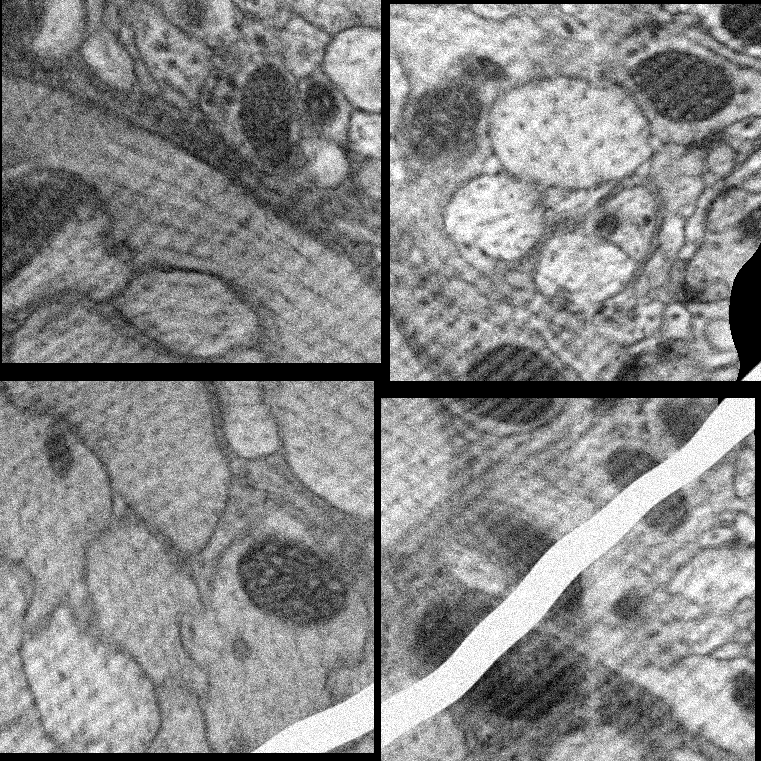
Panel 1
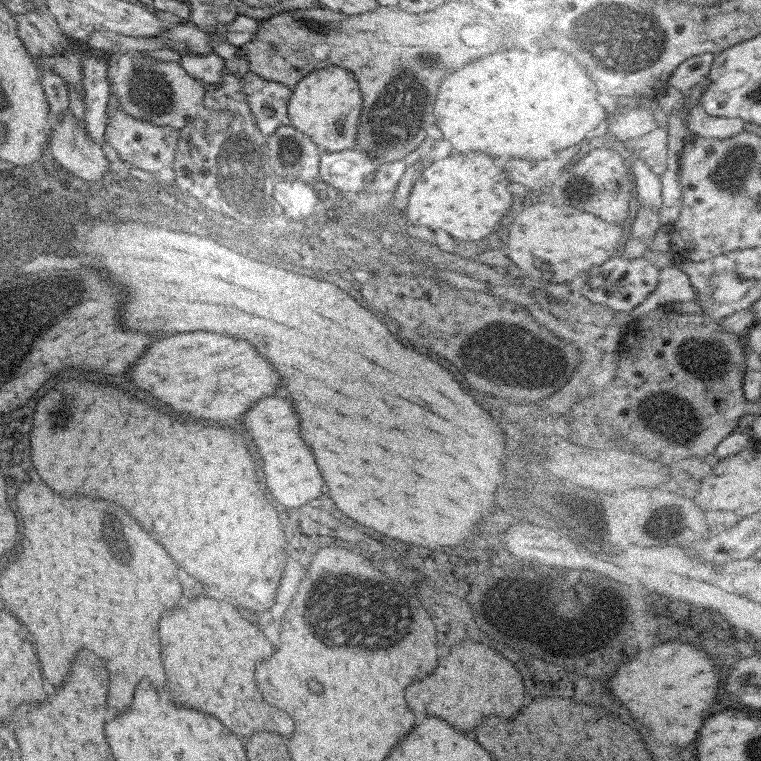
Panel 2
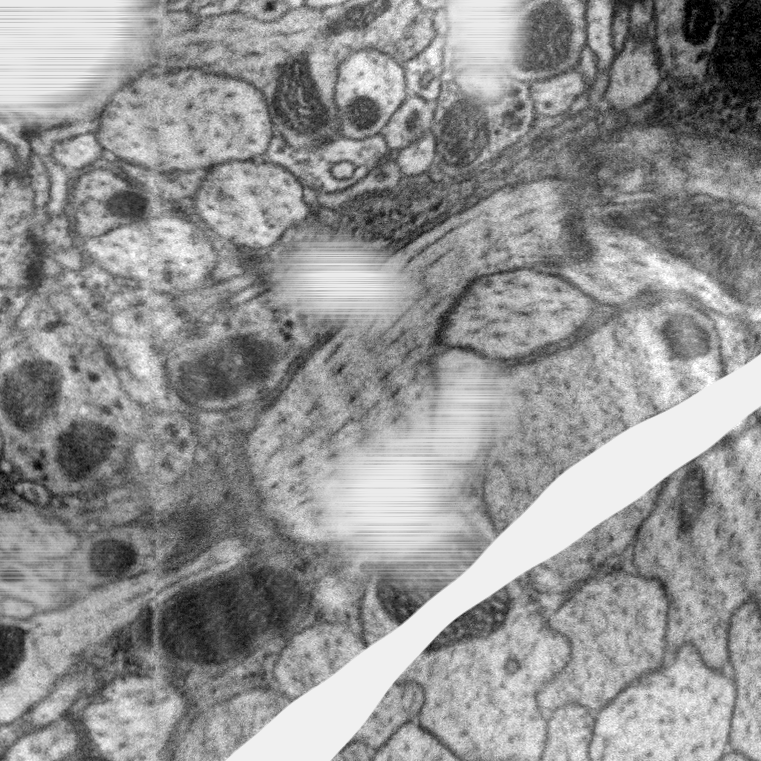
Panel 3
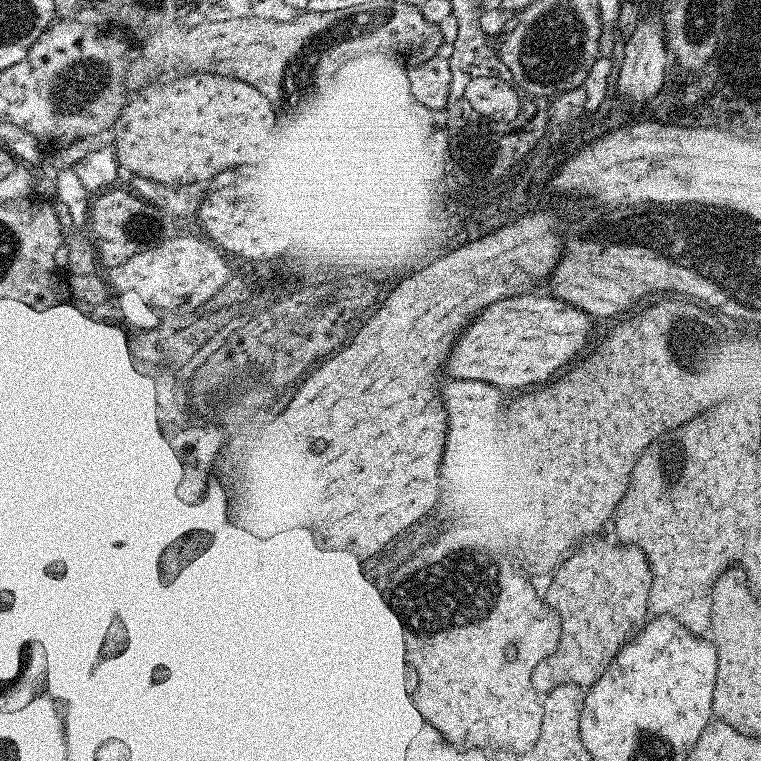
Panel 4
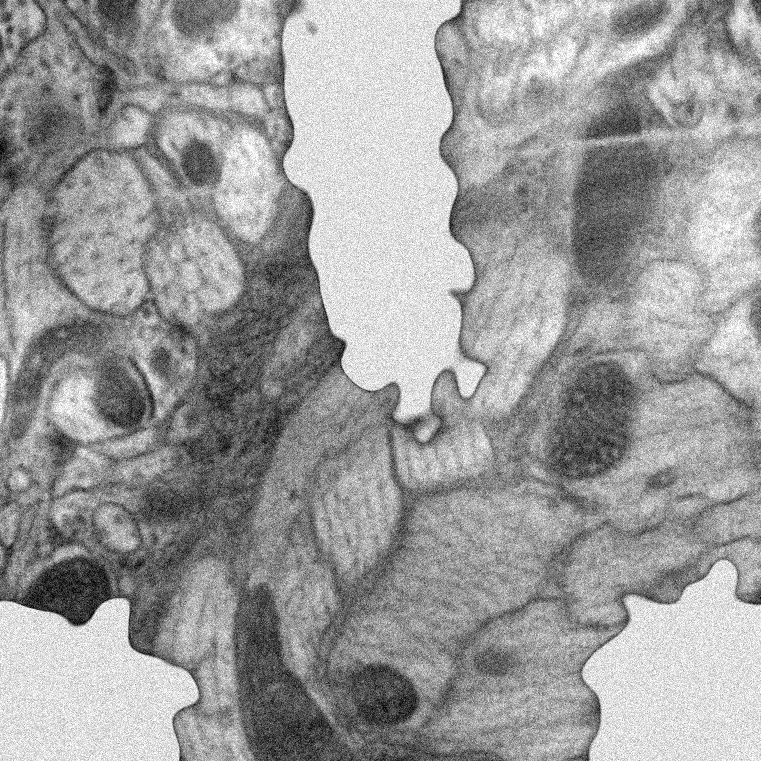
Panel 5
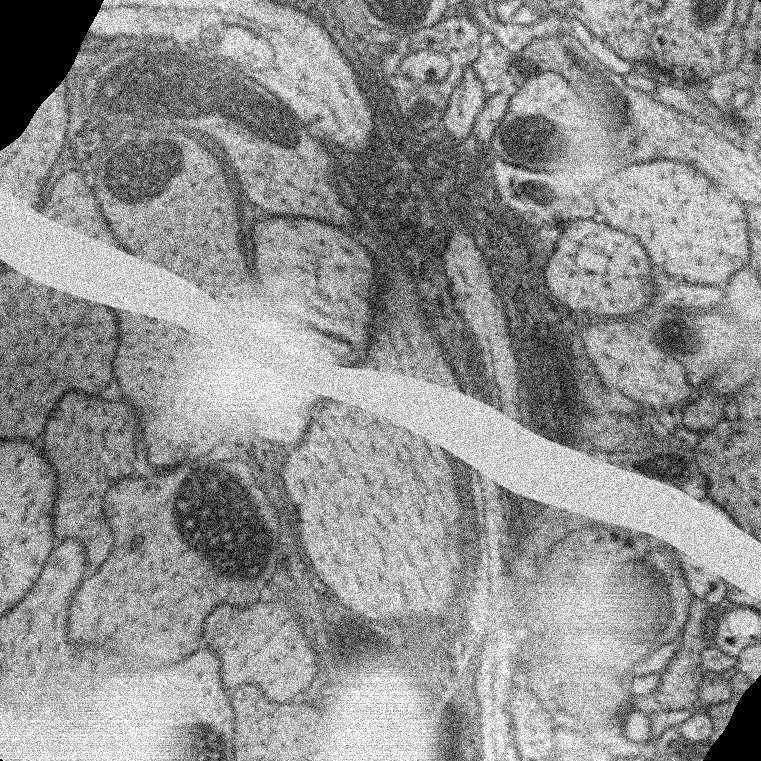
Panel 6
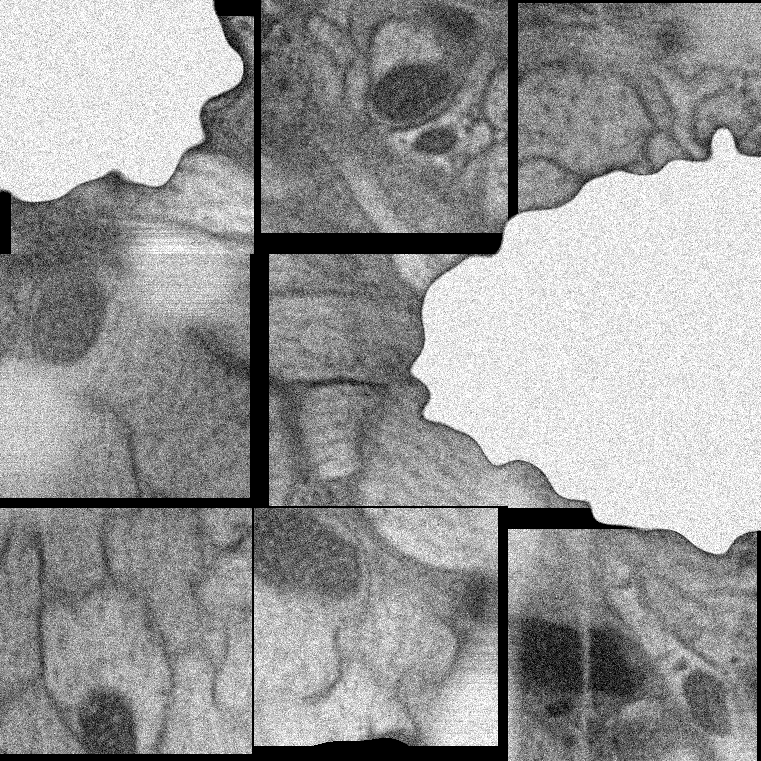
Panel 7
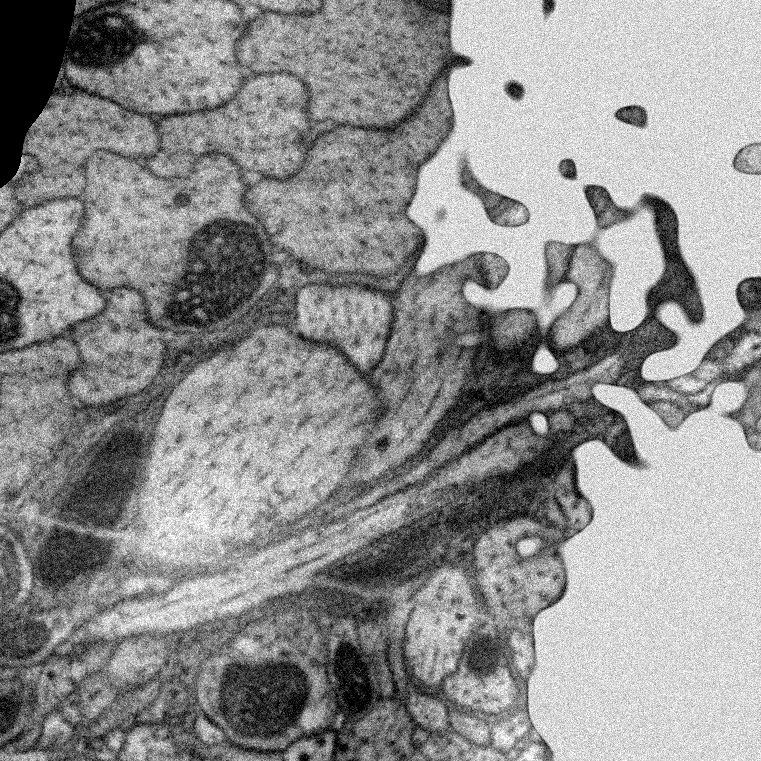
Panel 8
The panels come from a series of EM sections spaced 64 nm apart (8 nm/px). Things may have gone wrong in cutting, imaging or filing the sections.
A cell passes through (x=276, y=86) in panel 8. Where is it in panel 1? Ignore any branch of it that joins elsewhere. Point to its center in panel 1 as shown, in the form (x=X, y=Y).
(x=137, y=592)

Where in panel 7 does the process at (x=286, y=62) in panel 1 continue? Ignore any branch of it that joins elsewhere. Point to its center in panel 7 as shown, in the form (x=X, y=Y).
(x=340, y=46)

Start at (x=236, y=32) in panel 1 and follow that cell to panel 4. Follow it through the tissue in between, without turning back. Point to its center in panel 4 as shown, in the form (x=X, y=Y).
(x=550, y=52)

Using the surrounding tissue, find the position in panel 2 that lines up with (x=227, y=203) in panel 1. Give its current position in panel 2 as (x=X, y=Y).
(x=211, y=265)

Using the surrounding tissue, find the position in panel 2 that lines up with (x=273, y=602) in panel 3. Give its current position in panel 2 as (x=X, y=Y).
(x=513, y=605)

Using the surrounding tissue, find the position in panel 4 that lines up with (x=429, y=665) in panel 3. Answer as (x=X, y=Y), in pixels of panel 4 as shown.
(x=422, y=656)

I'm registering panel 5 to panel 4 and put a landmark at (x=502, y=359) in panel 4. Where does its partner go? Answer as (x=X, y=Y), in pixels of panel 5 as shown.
(x=374, y=505)

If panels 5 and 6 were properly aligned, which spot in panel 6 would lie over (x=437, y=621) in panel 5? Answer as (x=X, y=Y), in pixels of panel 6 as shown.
(x=164, y=261)

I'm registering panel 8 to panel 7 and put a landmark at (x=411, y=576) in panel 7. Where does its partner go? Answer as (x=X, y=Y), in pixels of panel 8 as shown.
(x=165, y=373)

